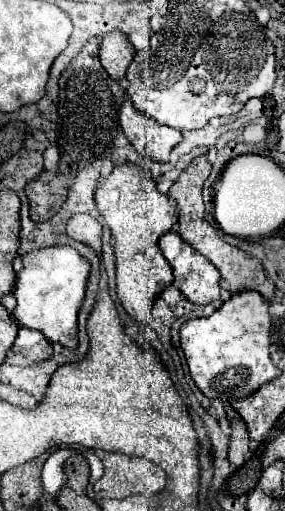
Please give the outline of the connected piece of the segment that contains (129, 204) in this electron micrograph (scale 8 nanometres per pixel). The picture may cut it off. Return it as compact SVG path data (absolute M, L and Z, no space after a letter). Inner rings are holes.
M116 166L106 178L104 182L96 188L96 206L98 212L102 214L104 222L110 226L112 230L112 238L114 238L114 256L116 256L116 294L124 306L124 310L132 316L133 319L146 325L150 322L152 315L152 306L156 302L156 298L160 296L160 292L172 284L172 270L170 264L166 262L166 258L162 256L160 248L158 248L158 240L160 236L164 236L166 232L170 232L176 224L176 210L172 208L168 196L160 194L156 190L156 184L146 176L146 172L142 170L142 174L138 172L138 166Z

